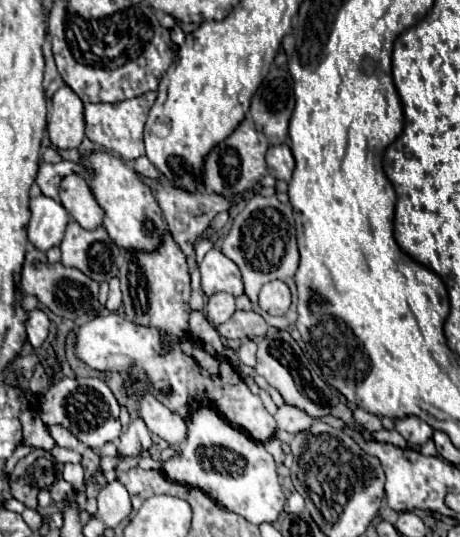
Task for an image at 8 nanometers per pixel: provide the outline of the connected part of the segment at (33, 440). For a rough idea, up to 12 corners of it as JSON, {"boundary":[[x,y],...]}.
{"boundary":[[33,409],[21,411],[23,443],[53,449],[57,443],[47,433]]}

